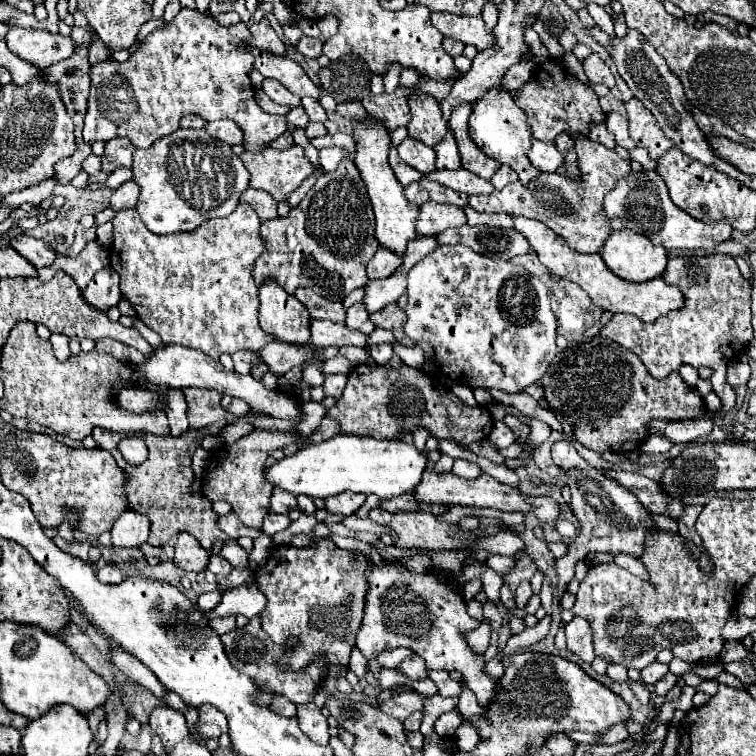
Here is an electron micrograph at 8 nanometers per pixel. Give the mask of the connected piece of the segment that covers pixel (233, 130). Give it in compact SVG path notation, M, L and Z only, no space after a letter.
M229 119L213 121L205 129L211 137L217 137L217 139L225 141L227 145L243 145L243 133L235 121L229 121Z

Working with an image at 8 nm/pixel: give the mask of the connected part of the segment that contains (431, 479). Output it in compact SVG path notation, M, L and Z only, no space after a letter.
M429 469L423 475L421 485L417 485L415 489L415 497L421 503L443 503L443 505L467 505L467 507L491 507L491 509L499 509L499 511L509 511L509 513L523 513L523 515L531 515L543 523L547 521L557 521L561 517L561 507L553 497L533 497L533 495L525 495L521 493L517 487L499 483L497 479L493 479L491 475L487 475L485 471L481 473L481 477L477 479L461 479L453 473L447 475L433 475Z

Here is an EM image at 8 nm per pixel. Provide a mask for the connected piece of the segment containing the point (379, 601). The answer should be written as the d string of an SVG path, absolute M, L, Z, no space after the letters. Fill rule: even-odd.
M383 561L369 565L365 577L369 577L369 593L365 595L363 621L357 631L357 647L361 653L367 659L373 659L385 649L413 649L425 659L429 669L461 671L469 689L477 695L479 705L485 707L495 695L497 679L483 673L483 657L473 655L463 639L463 633L477 629L481 621L469 617L465 599L461 597L461 587L451 585L455 575L445 575L441 571L417 573L399 561Z

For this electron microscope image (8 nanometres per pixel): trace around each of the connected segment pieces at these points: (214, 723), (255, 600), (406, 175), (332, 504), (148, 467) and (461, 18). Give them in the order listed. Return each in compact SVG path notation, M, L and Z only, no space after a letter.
M201 705L199 707L199 723L197 733L193 733L193 739L219 739L219 735L227 733L227 719L223 713L213 709L213 705Z
M247 579L241 587L223 593L217 609L209 613L209 617L227 617L227 615L245 615L247 619L255 617L265 609L265 595L253 585L253 579Z
M391 147L391 151L389 151L389 163L391 163L391 169L393 169L393 173L397 175L397 179L399 179L399 183L403 187L411 185L411 183L415 183L415 181L419 181L423 177L423 173L419 173L417 169L413 169L413 167L409 167L409 165L405 165L401 161L401 157L397 153L397 147Z
M345 491L345 493L337 493L337 495L329 497L329 499L325 499L325 509L329 513L337 513L337 515L347 517L347 515L353 515L365 503L365 499L367 497L363 493Z
M189 429L187 433L181 433L179 437L171 437L171 435L151 435L151 433L139 433L139 437L147 443L149 447L149 457L145 463L133 467L129 465L121 453L117 453L117 443L119 441L97 441L97 445L105 451L109 451L117 465L121 469L125 469L131 479L125 483L127 495L129 495L129 509L139 511L143 515L149 517L151 521L151 533L149 533L149 543L151 545L163 545L165 541L169 541L171 537L175 537L177 533L191 533L205 551L211 549L211 545L219 539L223 543L229 541L229 537L225 537L215 521L217 515L211 509L211 501L203 499L203 497L195 497L189 491L189 485L193 481L193 469L191 469L191 457L195 453L195 449L201 445L201 441L197 441L197 445L193 445L193 433L201 433L199 429Z
M431 13L431 23L443 37L457 39L465 45L475 45L477 51L485 51L493 45L495 33L487 31L481 15L455 15L455 13Z

